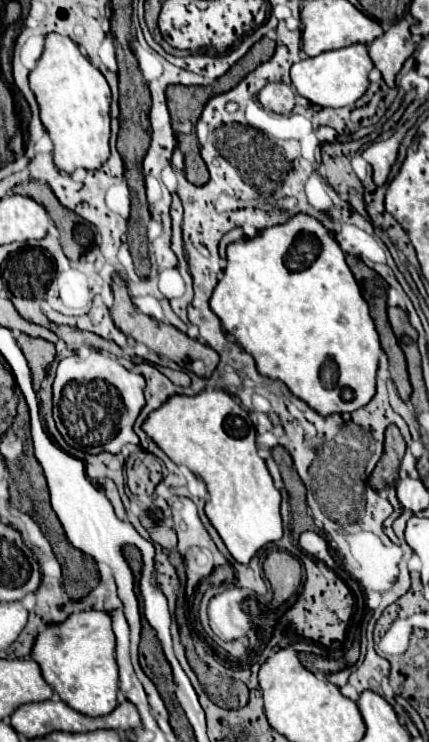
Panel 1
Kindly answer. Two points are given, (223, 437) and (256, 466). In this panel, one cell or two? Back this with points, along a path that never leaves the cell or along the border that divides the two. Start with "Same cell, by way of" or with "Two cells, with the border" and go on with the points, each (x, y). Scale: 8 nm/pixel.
Same cell, by way of (237, 454)

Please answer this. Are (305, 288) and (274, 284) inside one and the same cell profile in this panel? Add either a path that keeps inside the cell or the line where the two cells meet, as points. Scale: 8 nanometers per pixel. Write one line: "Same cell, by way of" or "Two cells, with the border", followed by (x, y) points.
Same cell, by way of (289, 295)

